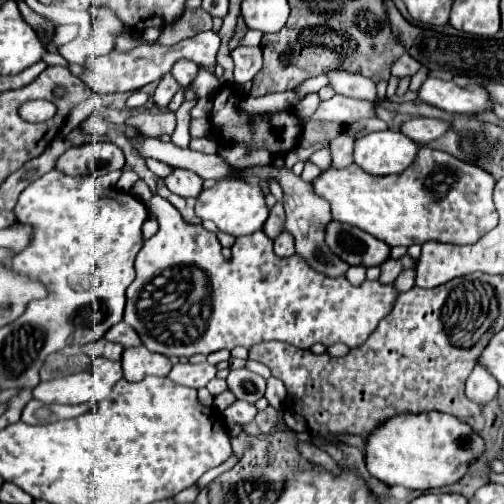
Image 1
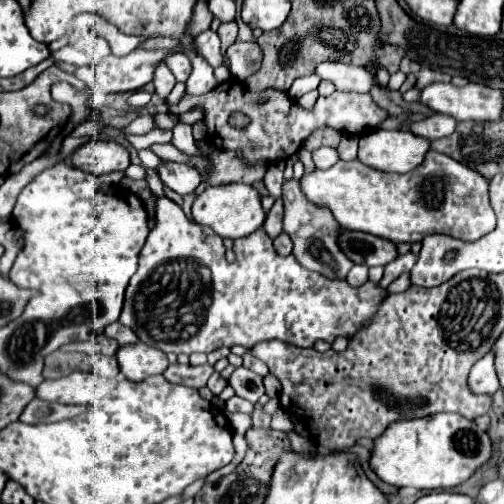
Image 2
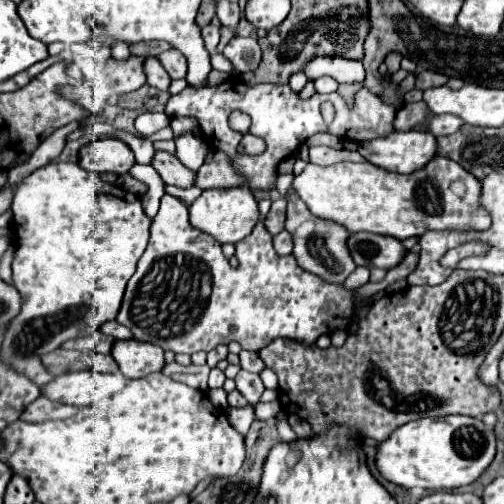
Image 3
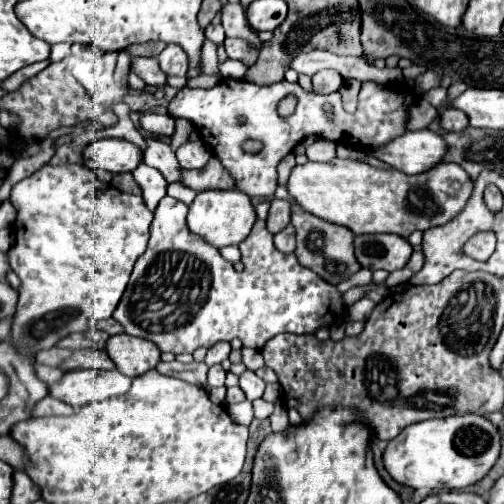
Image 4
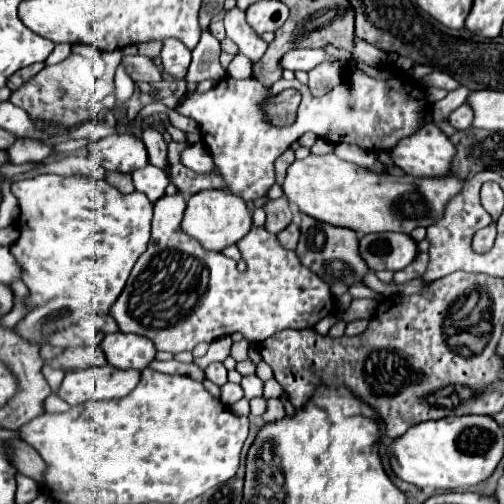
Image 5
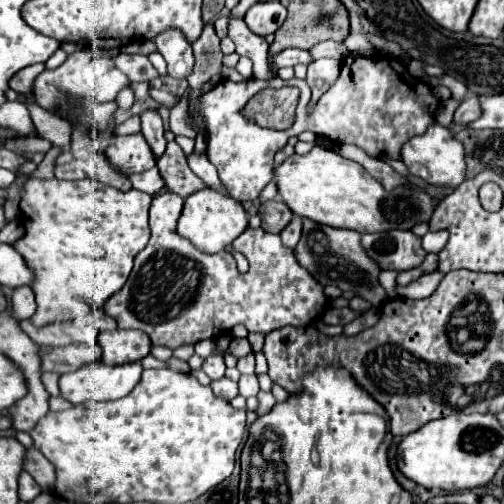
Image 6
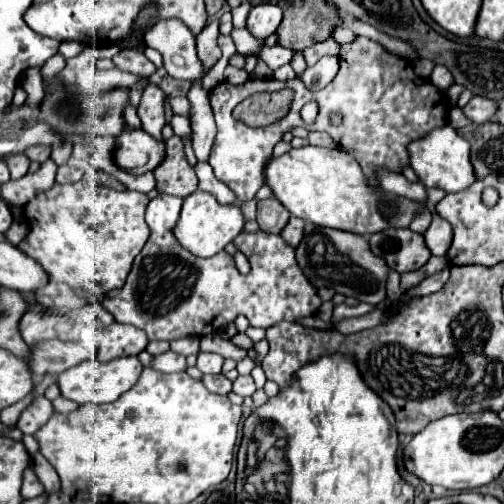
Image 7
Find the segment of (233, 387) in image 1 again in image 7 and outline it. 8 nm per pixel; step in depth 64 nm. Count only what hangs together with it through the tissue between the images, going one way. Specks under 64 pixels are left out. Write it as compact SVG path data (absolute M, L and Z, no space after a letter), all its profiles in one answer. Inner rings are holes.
M238 376L234 380L234 392L240 394L240 396L252 396L256 392L256 384L252 380L252 376Z

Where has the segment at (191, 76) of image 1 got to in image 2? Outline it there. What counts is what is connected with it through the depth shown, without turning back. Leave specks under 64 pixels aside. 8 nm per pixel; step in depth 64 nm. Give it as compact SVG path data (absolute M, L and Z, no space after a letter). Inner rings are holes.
M174 52L166 58L166 66L172 70L172 74L176 76L178 82L186 82L192 70L192 64L188 60L188 56L184 56L182 52Z

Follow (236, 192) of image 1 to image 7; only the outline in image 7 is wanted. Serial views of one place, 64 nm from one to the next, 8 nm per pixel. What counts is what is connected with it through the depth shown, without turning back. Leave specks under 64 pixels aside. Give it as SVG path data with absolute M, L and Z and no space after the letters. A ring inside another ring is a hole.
M196 190L188 198L184 198L184 206L180 212L180 220L174 228L174 234L178 242L188 248L192 254L200 258L214 256L216 252L224 250L226 244L230 244L242 230L244 230L244 216L240 210L240 204L218 204L212 194Z

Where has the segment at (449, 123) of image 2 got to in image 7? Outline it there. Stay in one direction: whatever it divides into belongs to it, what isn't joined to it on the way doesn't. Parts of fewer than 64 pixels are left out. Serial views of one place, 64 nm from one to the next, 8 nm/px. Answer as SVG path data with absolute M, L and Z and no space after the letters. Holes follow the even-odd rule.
M472 96L472 100L462 108L462 112L472 122L482 124L482 122L488 122L488 116L492 116L496 112L496 104L494 104L494 100L488 100L482 96Z

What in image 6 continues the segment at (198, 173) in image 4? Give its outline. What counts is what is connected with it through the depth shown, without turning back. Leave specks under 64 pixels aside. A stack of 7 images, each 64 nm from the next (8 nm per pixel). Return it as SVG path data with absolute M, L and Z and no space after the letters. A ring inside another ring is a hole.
M168 142L164 156L158 160L158 170L166 182L166 188L182 198L206 188L206 184L188 168L186 156L176 142Z

